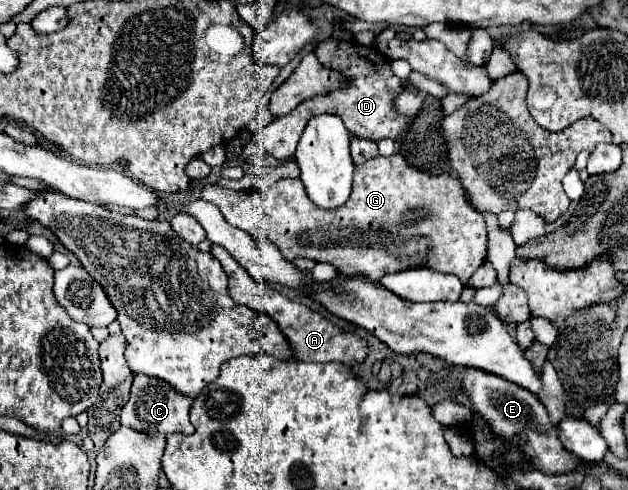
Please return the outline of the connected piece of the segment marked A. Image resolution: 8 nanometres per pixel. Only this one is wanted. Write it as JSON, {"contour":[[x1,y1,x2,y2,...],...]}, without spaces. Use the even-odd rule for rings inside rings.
{"contour":[[211,245,211,253,213,253,215,259,221,261,223,269,229,277,229,295,231,295,231,299,239,305,245,305,245,307,253,309,253,311,267,313,279,325,283,335,289,339,297,359,301,359,301,361,341,361,347,367,351,367,357,361,363,361,367,357,367,341,363,341,363,339,359,339,351,333,341,331,341,327,329,323,317,311,311,311,309,307,283,297,277,289,271,289,267,285,259,285,249,275,249,271,245,271,223,247]]}

